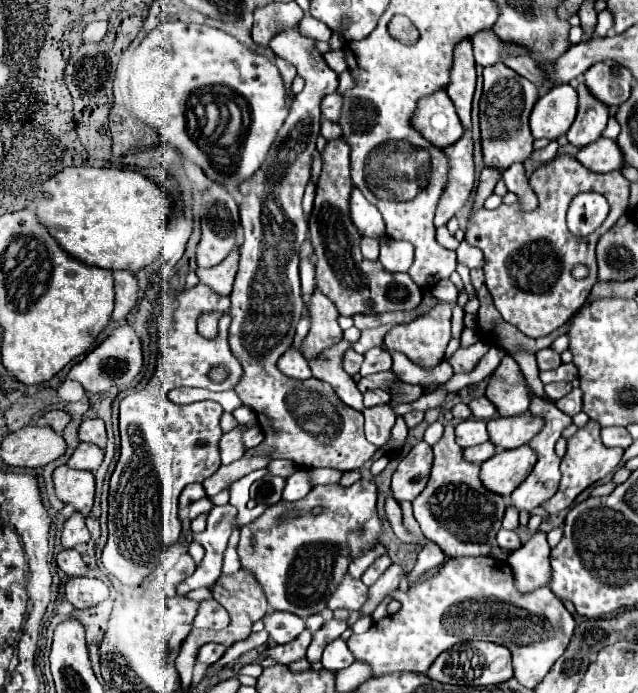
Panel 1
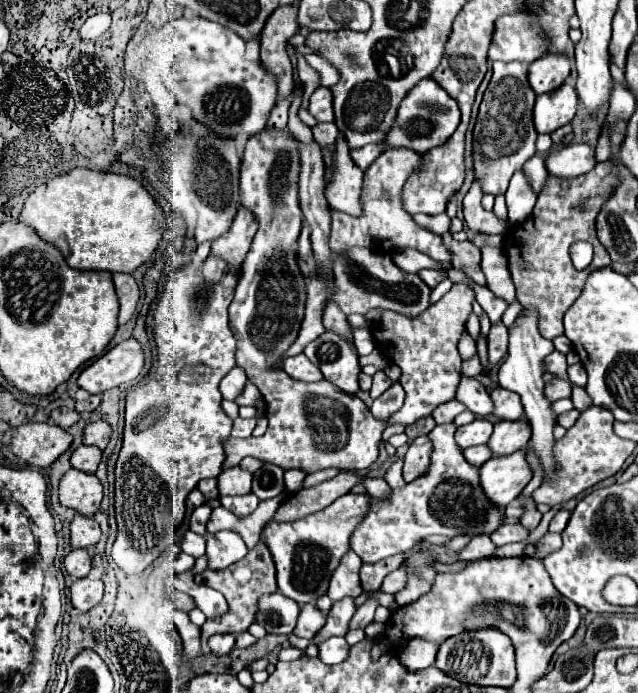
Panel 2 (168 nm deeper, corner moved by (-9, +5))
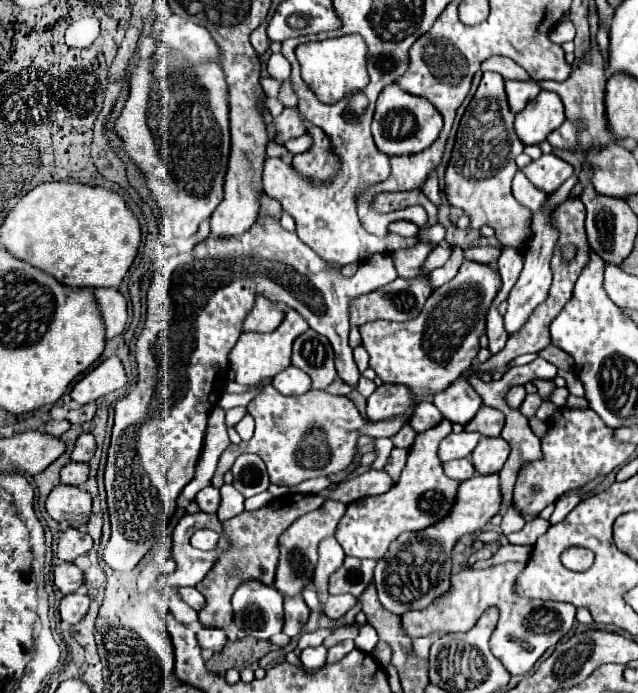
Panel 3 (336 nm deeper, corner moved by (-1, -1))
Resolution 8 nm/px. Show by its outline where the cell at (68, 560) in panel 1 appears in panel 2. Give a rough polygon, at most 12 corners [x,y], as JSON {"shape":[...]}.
{"shape":[[73,549],[63,561],[75,579],[87,577],[91,555],[87,549]]}

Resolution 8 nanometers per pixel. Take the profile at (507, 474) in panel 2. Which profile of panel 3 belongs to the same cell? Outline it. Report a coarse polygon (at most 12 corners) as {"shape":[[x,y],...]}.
{"shape":[[499,475],[459,485],[453,509],[401,533],[377,561],[381,605],[425,609],[449,589],[451,551],[499,511]]}

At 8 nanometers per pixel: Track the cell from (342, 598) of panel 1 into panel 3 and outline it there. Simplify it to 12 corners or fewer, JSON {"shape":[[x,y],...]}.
{"shape":[[335,537],[319,543],[313,583],[327,597],[327,579],[345,553]]}

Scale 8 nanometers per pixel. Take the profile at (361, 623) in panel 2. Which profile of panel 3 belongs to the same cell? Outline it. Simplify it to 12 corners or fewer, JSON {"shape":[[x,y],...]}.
{"shape":[[339,627],[323,641],[325,647],[355,639],[355,627]]}

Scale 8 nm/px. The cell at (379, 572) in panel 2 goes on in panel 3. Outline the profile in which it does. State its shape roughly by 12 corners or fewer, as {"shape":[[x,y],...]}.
{"shape":[[345,557],[329,593],[355,597],[373,581],[373,559]]}

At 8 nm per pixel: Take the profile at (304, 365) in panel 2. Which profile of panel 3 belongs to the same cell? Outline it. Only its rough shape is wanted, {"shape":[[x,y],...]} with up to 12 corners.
{"shape":[[287,367],[273,377],[271,385],[281,395],[309,391],[309,375]]}

